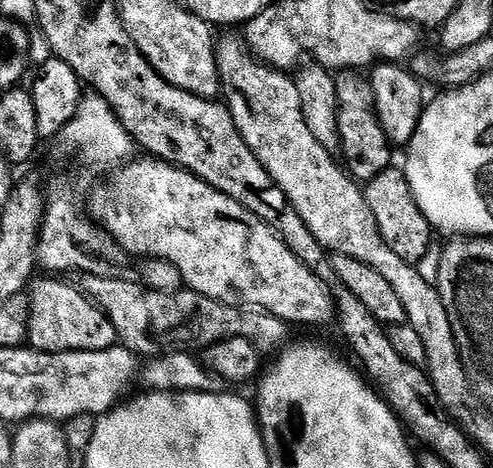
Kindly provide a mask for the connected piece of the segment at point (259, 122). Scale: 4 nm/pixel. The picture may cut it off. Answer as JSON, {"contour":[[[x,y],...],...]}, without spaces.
{"contour":[[[231,40],[215,44],[221,96],[231,111],[241,138],[245,138],[249,150],[253,150],[261,166],[265,166],[273,178],[276,188],[283,191],[287,203],[324,250],[335,256],[348,256],[357,258],[357,262],[365,262],[381,278],[385,278],[389,286],[393,286],[393,294],[397,294],[397,298],[401,298],[401,306],[405,306],[409,328],[423,343],[423,352],[427,355],[425,371],[431,384],[443,406],[454,410],[459,404],[459,391],[464,384],[466,386],[467,380],[438,287],[425,281],[414,263],[406,264],[399,257],[400,253],[381,238],[364,189],[340,165],[340,169],[335,165],[315,137],[318,136],[316,129],[309,127],[303,119],[303,103],[294,79],[286,71],[273,68],[250,51],[240,48]]]}

